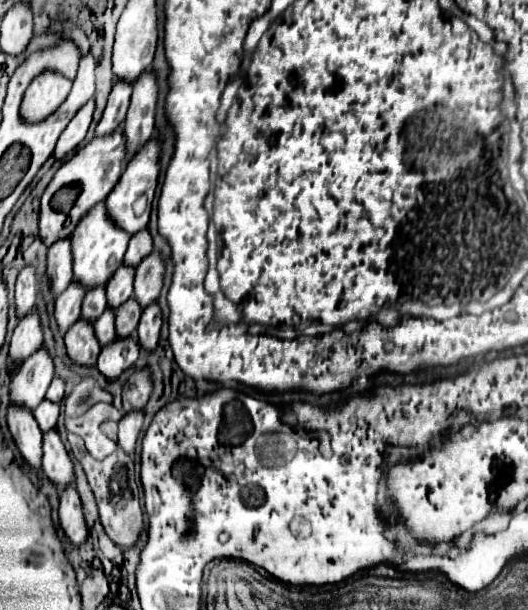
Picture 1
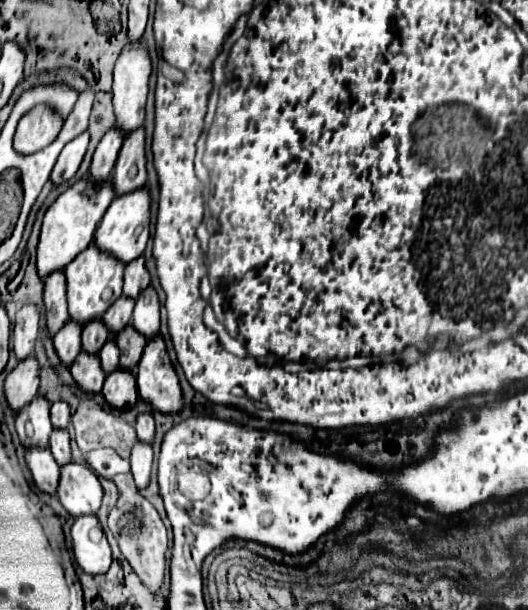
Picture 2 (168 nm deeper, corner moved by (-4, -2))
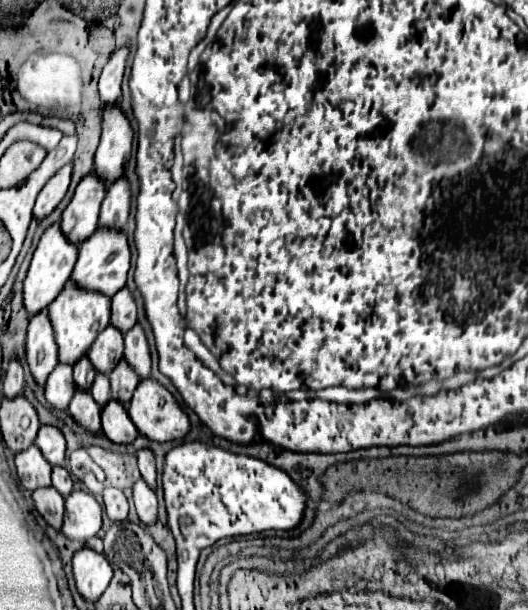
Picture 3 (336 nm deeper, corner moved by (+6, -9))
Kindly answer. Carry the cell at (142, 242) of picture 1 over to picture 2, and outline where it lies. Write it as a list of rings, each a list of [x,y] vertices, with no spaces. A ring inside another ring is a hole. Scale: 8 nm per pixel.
[[[137,257],[135,261],[131,261],[131,265],[125,265],[125,285],[123,285],[123,293],[127,297],[137,299],[137,295],[149,285],[149,271],[145,267],[145,257]]]

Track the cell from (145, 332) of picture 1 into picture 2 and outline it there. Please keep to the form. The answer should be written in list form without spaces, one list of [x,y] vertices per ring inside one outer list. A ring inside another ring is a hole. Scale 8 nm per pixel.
[[[163,335],[147,341],[143,357],[137,365],[139,395],[163,413],[177,413],[181,409],[181,387],[167,355]]]

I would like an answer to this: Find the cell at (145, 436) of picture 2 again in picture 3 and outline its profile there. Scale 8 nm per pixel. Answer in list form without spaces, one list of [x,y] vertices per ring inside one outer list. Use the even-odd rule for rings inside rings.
[[[139,450],[137,460],[139,460],[139,470],[141,470],[143,480],[151,488],[157,488],[157,468],[155,468],[155,456],[153,456],[153,452],[151,450]]]

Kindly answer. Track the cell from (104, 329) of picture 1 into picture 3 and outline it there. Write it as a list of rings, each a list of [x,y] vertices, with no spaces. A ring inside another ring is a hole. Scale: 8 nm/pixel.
[[[97,374],[95,382],[91,386],[91,396],[97,402],[99,408],[105,408],[105,404],[111,400],[111,388],[109,388],[109,376]]]

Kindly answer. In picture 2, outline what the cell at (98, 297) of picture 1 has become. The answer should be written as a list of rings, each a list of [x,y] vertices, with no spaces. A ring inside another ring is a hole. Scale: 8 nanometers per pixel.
[[[97,317],[95,321],[89,321],[87,325],[83,325],[83,351],[97,353],[107,341],[107,337],[109,337],[109,329],[107,325],[103,325],[101,317]]]

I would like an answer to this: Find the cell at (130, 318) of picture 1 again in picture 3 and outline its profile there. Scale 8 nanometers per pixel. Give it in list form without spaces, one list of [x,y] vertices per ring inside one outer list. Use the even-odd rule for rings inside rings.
[[[121,360],[117,368],[111,372],[113,400],[121,402],[123,406],[129,406],[137,384],[139,384],[139,376],[129,368],[129,364],[125,364],[125,360]]]

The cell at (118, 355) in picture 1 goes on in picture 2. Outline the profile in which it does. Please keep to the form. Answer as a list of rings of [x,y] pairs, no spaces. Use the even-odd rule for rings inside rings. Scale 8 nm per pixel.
[[[121,367],[111,371],[103,383],[103,395],[107,403],[115,409],[133,405],[137,401],[137,385],[135,385],[133,371]]]

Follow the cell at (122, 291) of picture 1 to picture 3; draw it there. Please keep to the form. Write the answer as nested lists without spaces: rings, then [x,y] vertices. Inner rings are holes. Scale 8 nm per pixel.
[[[109,326],[97,336],[95,344],[91,346],[89,360],[97,372],[109,376],[117,366],[117,362],[121,362],[121,358],[123,358],[123,334],[117,332],[117,328]]]

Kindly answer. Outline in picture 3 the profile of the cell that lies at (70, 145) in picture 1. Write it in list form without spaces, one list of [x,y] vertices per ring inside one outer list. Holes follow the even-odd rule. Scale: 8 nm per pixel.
[[[67,164],[65,168],[61,168],[43,186],[43,190],[39,192],[37,202],[35,202],[35,208],[33,208],[33,216],[35,216],[37,222],[41,222],[43,218],[47,218],[57,208],[57,204],[63,200],[67,188],[69,188],[69,182],[71,182],[71,164]]]

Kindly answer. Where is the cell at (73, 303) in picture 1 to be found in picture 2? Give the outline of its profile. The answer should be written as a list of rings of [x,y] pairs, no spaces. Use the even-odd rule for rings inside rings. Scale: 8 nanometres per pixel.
[[[69,317],[67,325],[63,325],[63,329],[59,329],[59,333],[53,339],[55,351],[65,365],[71,365],[71,361],[81,351],[79,341],[81,341],[81,325],[75,325],[75,321],[71,321]]]

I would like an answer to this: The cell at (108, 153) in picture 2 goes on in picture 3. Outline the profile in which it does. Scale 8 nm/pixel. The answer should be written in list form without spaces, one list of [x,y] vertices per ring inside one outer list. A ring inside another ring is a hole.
[[[95,174],[85,176],[79,182],[75,196],[65,208],[61,220],[61,230],[71,244],[75,246],[83,244],[97,230],[97,216],[103,196],[105,196],[105,186]]]

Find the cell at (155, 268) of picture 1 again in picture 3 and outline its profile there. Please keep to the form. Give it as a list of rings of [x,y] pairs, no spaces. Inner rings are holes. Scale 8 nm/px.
[[[139,324],[125,334],[125,360],[141,380],[151,376],[149,346]]]

